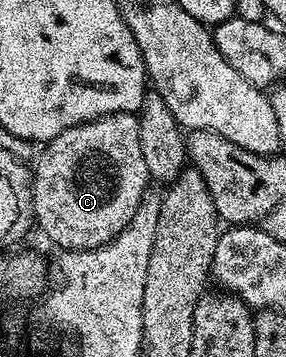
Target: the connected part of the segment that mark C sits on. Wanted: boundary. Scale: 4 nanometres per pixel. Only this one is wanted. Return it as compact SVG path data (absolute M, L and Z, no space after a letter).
M108 114L93 122L84 122L75 128L67 128L50 142L44 143L45 150L32 167L33 198L36 229L41 229L55 245L66 250L90 250L106 246L127 224L141 207L151 186L147 164L143 160L143 148L139 148L138 115Z

